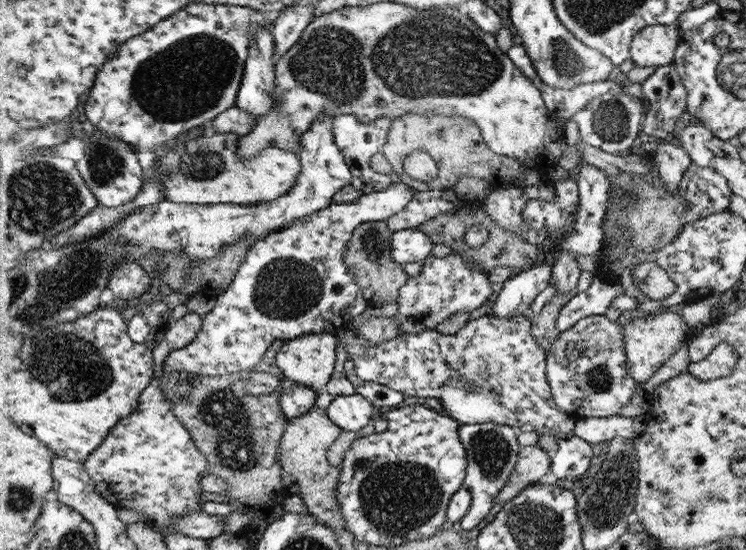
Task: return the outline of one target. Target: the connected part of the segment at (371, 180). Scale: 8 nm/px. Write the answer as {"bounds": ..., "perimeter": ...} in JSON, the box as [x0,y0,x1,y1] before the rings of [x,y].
{"bounds":[333,114,394,194],"perimeter":[[[354,114],[336,115],[333,120],[333,136],[336,138],[338,148],[345,155],[349,167],[352,169],[353,182],[351,185],[362,194],[373,194],[386,190],[391,184],[388,174],[378,172],[370,163],[373,156],[380,152],[388,140],[390,128],[393,127],[394,118],[378,117],[372,122],[362,122]]]}

